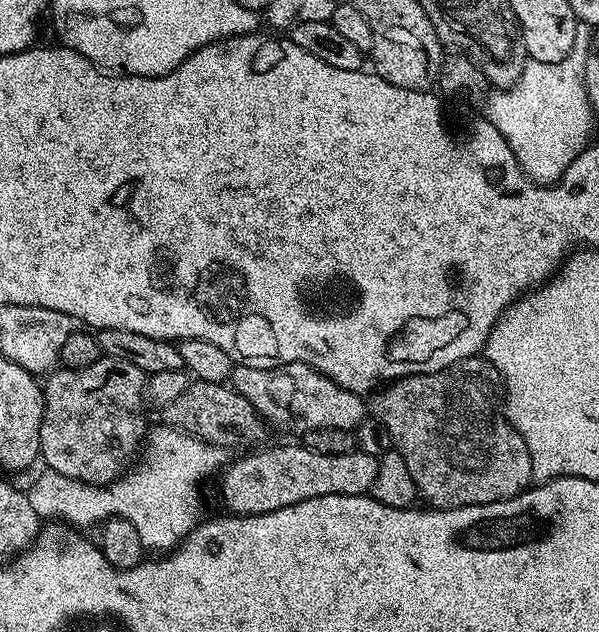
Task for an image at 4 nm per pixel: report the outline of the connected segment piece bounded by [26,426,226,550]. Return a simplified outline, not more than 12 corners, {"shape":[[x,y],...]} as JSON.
{"shape":[[176,428],[93,486],[44,470],[27,485],[41,521],[77,530],[121,516],[145,549],[201,523],[200,483],[226,452]]}

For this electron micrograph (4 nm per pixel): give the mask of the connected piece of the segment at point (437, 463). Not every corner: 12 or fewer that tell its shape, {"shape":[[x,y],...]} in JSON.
{"shape":[[474,355],[371,393],[427,507],[533,483],[504,380]]}

